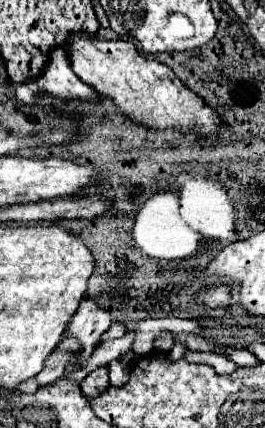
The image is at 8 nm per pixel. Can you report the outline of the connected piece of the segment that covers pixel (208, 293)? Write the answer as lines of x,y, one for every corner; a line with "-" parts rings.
216,286
216,288
210,288
210,290
202,290
200,292
200,302
204,302
204,304
208,304
208,306
212,306
212,308
216,308
216,306
226,306
228,304
228,298
230,298
230,294
228,294
230,290
226,288
226,286

